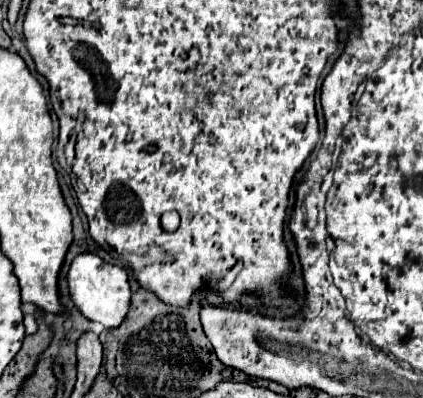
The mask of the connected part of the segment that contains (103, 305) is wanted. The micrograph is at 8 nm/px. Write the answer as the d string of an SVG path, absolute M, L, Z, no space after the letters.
M83 252L75 256L75 260L71 262L69 272L67 272L67 284L69 284L69 294L71 294L73 304L81 310L81 314L87 320L99 322L105 328L115 328L123 322L129 308L129 300L131 300L125 268L107 264L93 252Z

